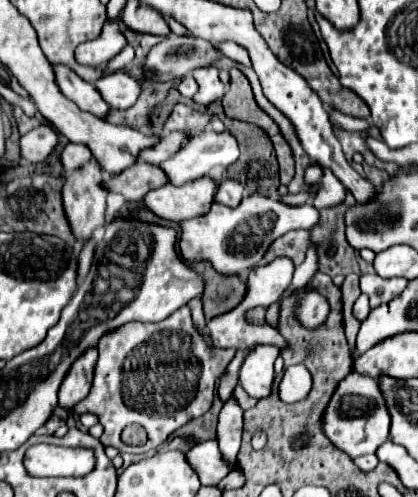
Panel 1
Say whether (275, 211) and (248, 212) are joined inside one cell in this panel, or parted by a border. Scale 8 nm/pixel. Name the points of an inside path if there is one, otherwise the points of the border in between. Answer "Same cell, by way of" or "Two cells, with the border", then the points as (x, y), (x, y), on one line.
Same cell, by way of (264, 207)

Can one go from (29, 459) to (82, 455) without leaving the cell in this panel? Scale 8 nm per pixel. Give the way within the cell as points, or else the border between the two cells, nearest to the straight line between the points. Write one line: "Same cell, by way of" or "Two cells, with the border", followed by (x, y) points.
Same cell, by way of (56, 464)

